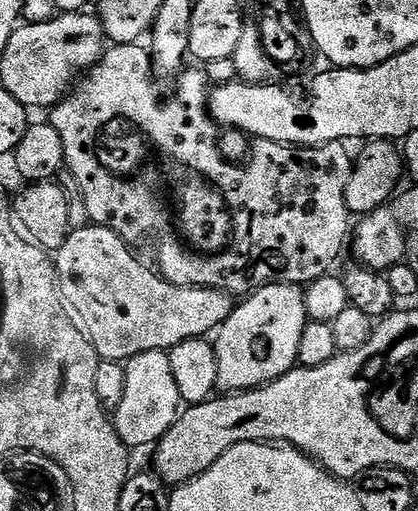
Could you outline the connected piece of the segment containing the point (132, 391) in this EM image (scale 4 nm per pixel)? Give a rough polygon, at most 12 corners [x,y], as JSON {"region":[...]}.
{"region":[[167,351],[123,364],[118,437],[148,447],[174,425],[182,400]]}

